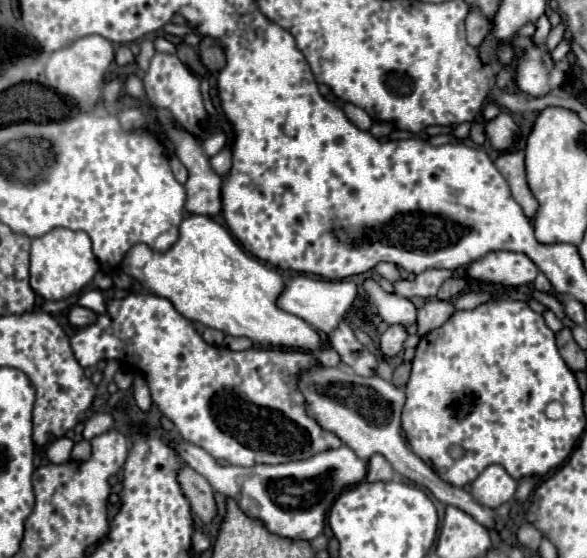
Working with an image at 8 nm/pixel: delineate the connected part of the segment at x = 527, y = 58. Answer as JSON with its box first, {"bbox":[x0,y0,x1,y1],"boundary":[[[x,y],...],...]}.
{"bbox":[500,24,570,96],"boundary":[[[528,24],[520,30],[512,46],[500,48],[500,64],[510,64],[516,54],[516,48],[524,50],[524,54],[518,58],[518,64],[516,64],[516,76],[514,76],[516,84],[520,90],[532,96],[540,96],[564,82],[564,76],[570,64],[568,60],[560,64],[552,64],[550,54],[532,44],[530,40],[532,34],[534,34],[534,24]]]}

